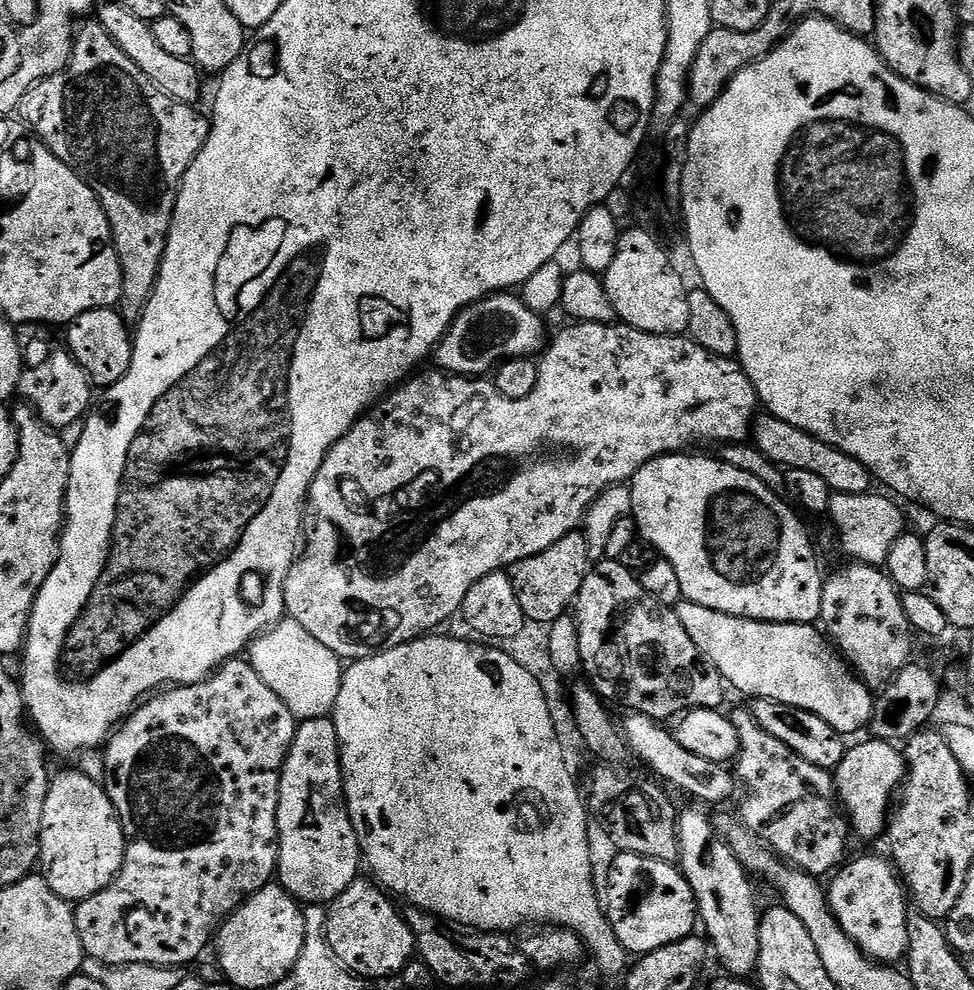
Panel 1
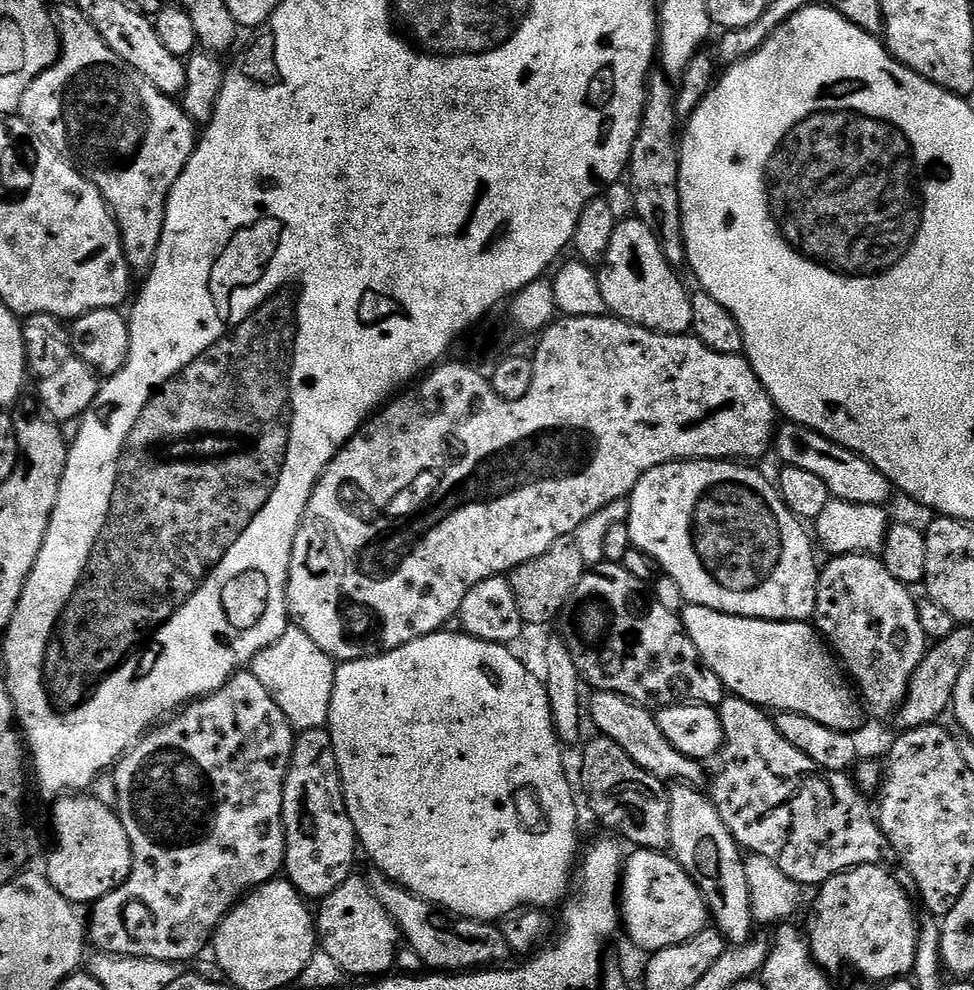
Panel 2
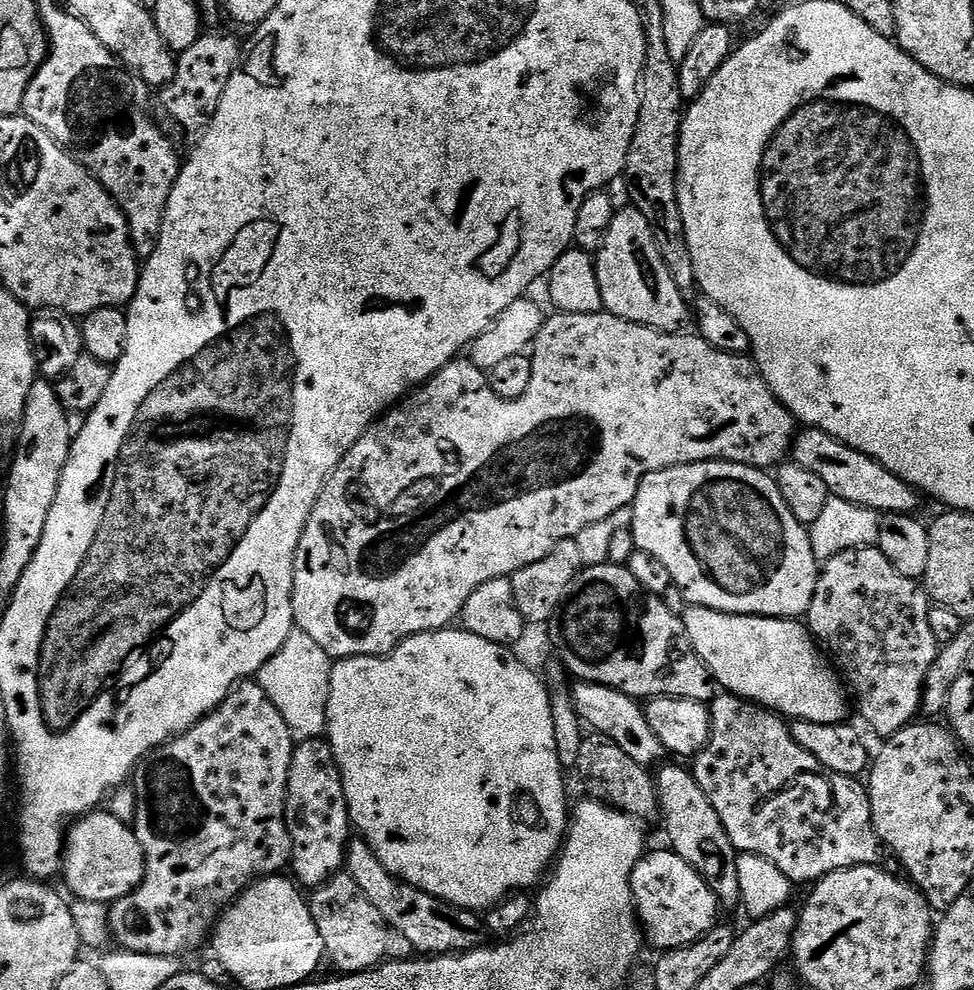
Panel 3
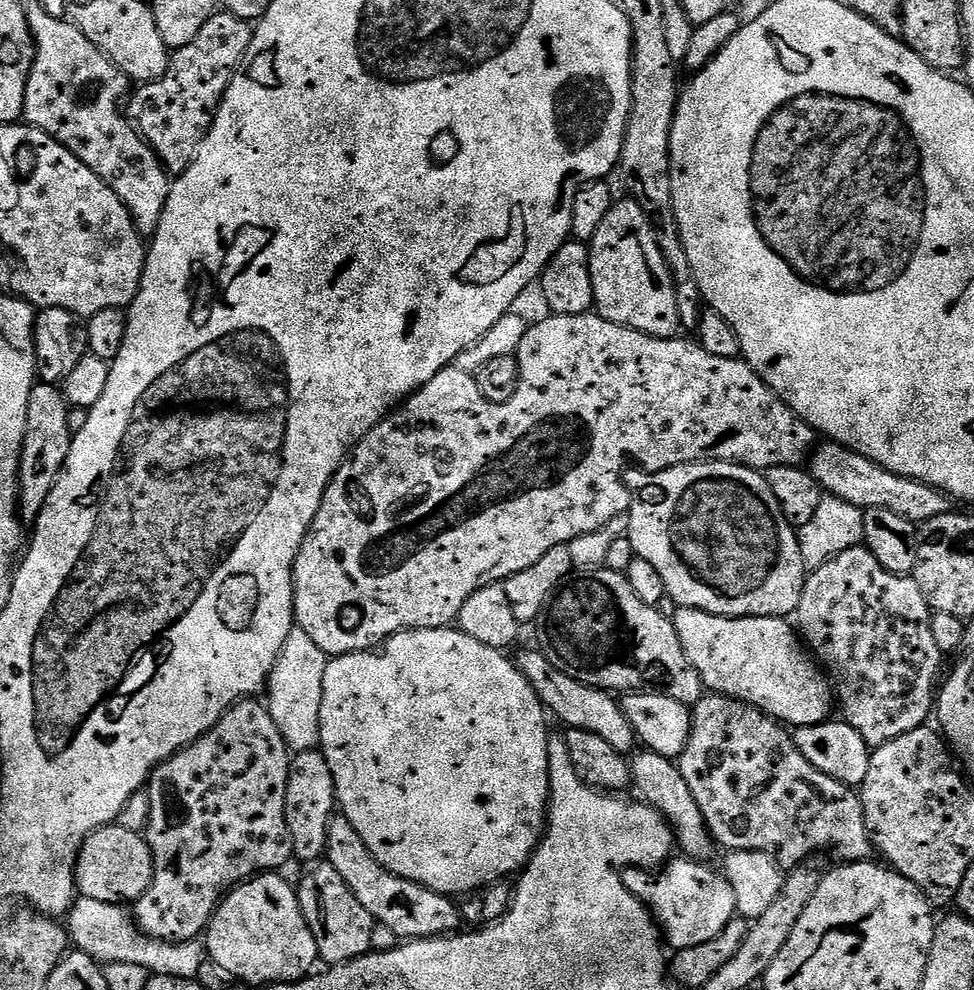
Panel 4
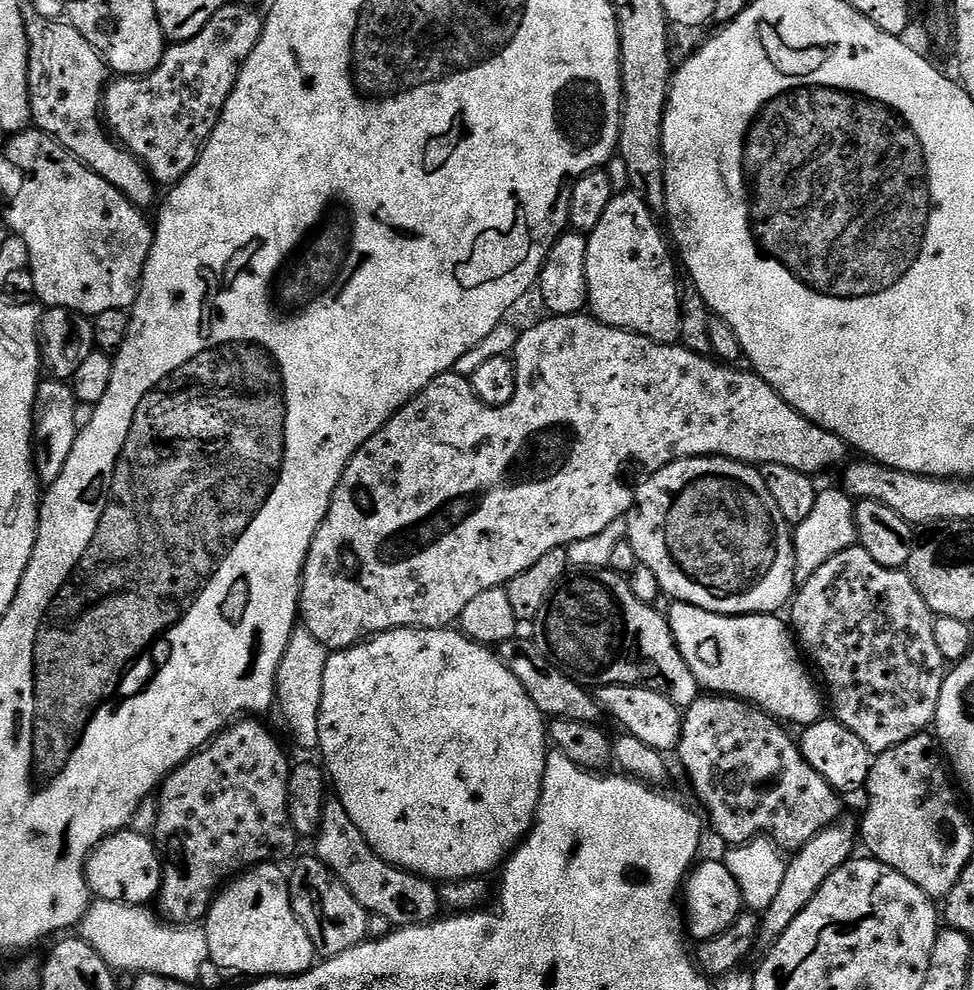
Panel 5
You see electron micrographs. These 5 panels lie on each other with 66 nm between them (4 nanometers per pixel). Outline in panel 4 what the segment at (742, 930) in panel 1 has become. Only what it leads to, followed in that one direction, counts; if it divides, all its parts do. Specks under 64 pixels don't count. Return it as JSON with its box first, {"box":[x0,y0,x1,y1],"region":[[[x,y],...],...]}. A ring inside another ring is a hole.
{"box":[630,750,714,861],"region":[[[647,750],[637,751],[630,763],[634,788],[641,792],[639,795],[643,803],[651,804],[668,821],[679,851],[681,848],[684,851],[681,853],[690,860],[711,861],[712,848],[714,849],[712,832],[708,829],[706,818],[702,818],[702,810],[698,810],[698,802],[694,802],[694,794],[690,794],[690,786],[686,786],[686,778],[682,778],[679,763]]]}

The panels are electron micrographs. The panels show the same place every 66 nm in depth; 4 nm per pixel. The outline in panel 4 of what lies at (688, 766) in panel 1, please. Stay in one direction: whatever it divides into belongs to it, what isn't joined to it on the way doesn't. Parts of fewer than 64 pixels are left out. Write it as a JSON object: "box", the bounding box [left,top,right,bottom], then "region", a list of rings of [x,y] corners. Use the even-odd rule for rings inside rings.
{"box":[518,650,637,754],"region":[[[540,650],[522,653],[520,660],[518,659],[518,667],[530,682],[530,686],[534,686],[545,709],[555,719],[557,716],[564,726],[590,730],[590,734],[598,734],[598,738],[606,738],[606,742],[610,742],[614,750],[625,754],[631,753],[637,747],[636,732],[626,718],[621,701],[613,693],[590,686],[586,682],[578,682],[578,678],[570,678],[570,674],[552,667],[552,663]]]}

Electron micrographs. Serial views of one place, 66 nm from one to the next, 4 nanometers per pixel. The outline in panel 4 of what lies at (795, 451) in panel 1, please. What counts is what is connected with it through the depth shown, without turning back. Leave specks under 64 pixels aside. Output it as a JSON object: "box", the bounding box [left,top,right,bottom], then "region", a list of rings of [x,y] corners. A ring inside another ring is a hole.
{"box":[806,442,950,526],"region":[[[835,442],[817,443],[810,453],[806,467],[827,495],[837,496],[842,498],[842,502],[850,502],[850,506],[865,510],[888,508],[890,514],[898,514],[898,518],[906,518],[917,526],[940,516],[950,508],[950,500],[945,493],[928,484],[894,474],[878,462]]]}

